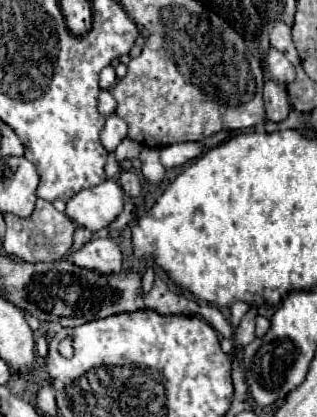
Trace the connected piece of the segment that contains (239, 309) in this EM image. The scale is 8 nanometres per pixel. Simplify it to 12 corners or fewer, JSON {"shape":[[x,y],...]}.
{"shape":[[236,302],[230,308],[230,323],[237,327],[249,305]]}

